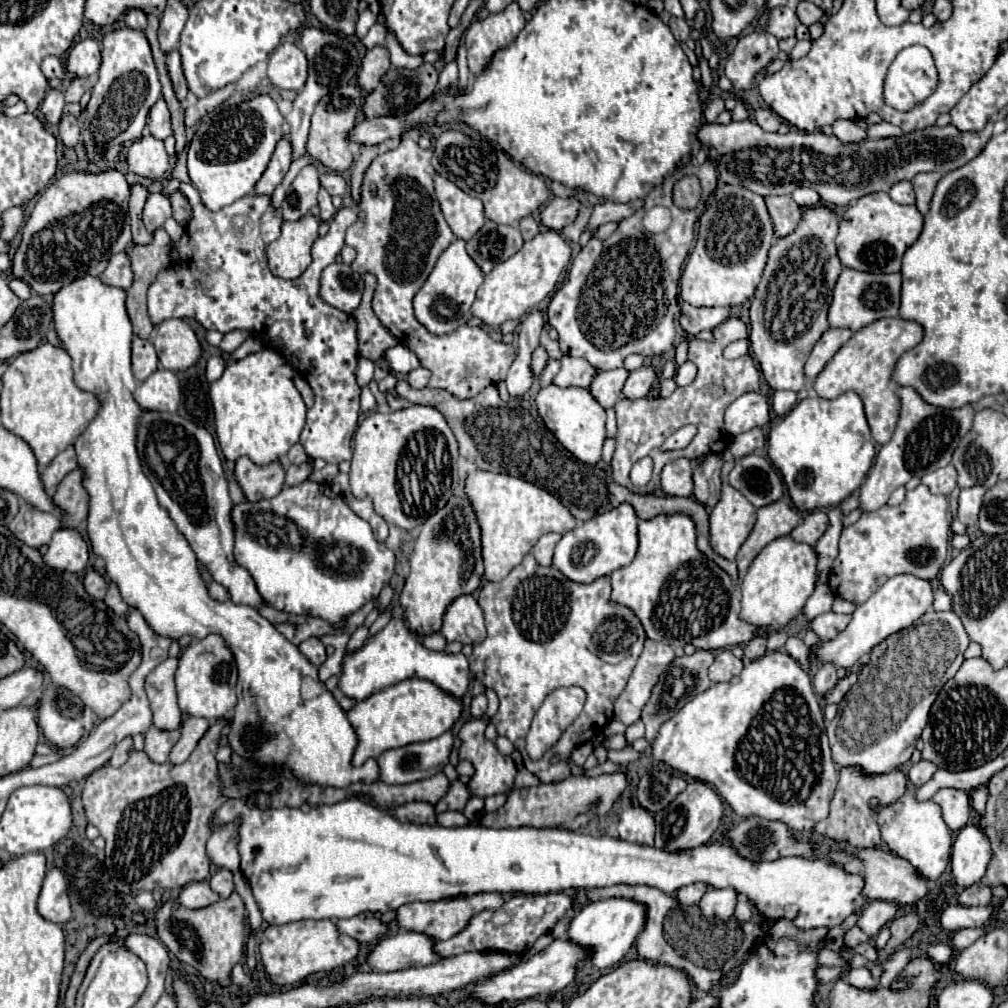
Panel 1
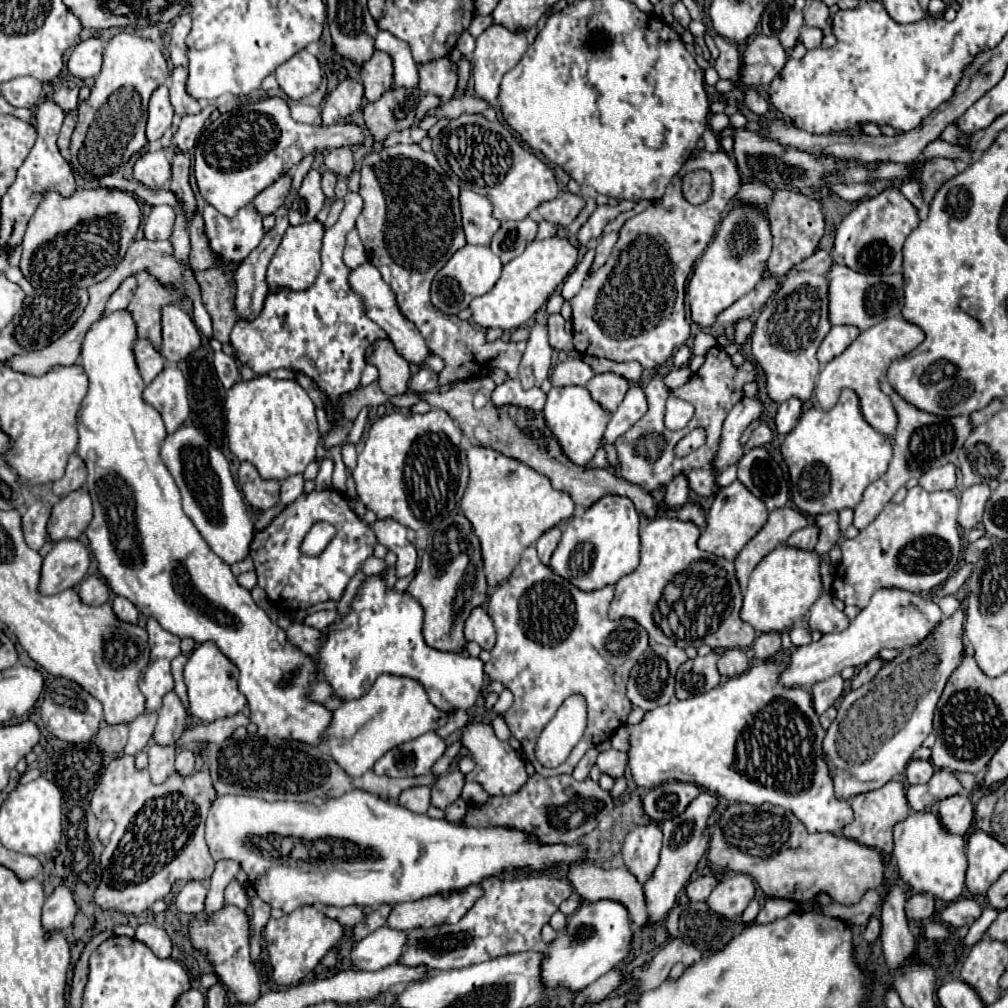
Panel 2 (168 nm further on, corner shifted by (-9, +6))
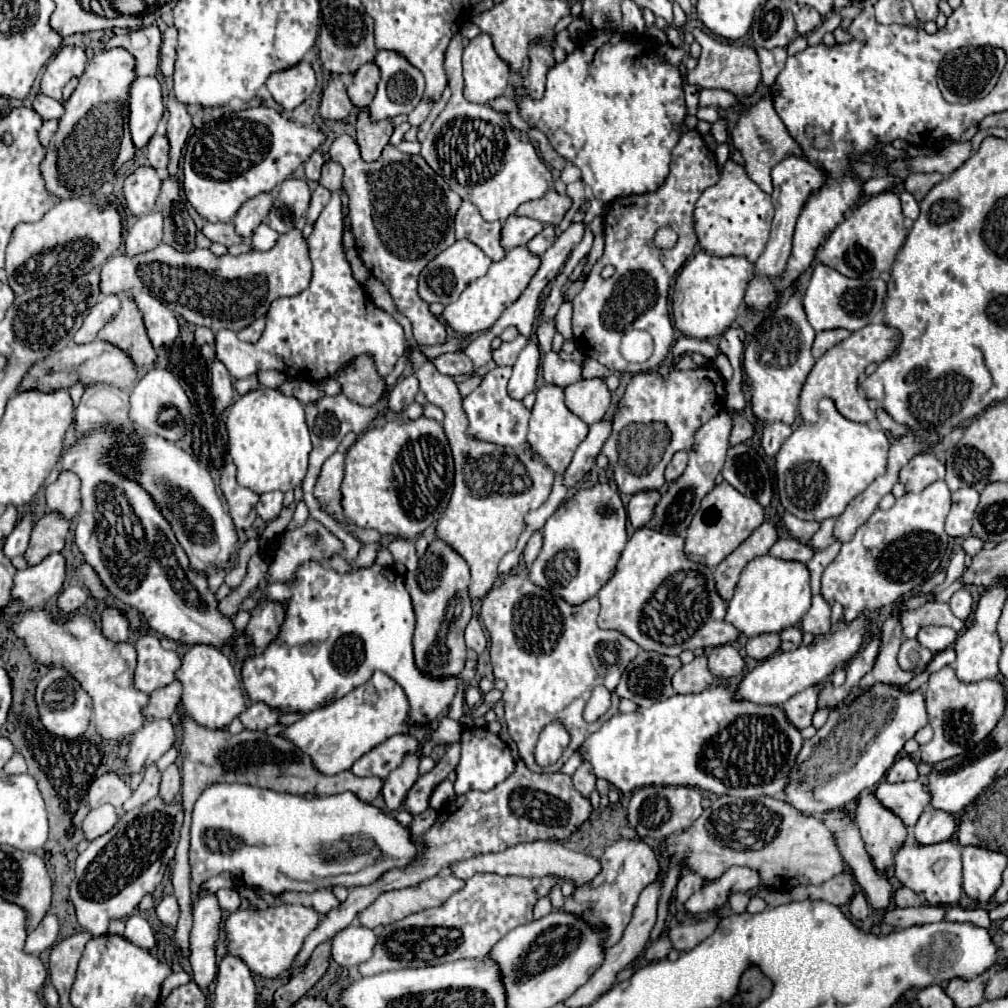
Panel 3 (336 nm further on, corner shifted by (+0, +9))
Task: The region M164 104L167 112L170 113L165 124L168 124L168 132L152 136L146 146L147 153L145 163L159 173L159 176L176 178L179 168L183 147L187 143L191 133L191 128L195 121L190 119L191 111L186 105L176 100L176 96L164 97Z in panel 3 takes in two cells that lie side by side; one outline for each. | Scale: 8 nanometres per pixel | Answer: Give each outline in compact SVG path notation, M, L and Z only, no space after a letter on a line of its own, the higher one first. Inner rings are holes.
M170 95L164 97L164 104L167 112L170 113L165 124L168 124L168 132L164 131L164 136L167 137L170 145L169 162L167 166L167 176L176 178L176 173L179 168L180 158L183 153L183 147L187 143L191 133L191 128L195 125L195 121L190 119L191 111L186 105L176 100L176 96Z
M164 134L152 136L150 142L146 146L147 153L145 163L159 173L159 176L165 177L167 174L167 166L169 162L170 145Z

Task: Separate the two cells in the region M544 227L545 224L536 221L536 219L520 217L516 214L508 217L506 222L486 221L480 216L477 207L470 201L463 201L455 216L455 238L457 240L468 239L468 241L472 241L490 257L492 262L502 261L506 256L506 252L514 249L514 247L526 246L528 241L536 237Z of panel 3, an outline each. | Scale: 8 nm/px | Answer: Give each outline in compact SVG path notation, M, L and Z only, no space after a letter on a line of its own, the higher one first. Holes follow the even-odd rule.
M463 201L455 216L455 238L457 240L468 239L468 241L472 241L490 257L492 262L502 261L506 256L506 250L501 246L502 226L503 222L484 220L475 205L470 201Z
M512 214L506 219L506 222L503 222L501 246L506 252L514 247L526 246L528 241L536 237L544 227L545 224L536 221L536 219Z

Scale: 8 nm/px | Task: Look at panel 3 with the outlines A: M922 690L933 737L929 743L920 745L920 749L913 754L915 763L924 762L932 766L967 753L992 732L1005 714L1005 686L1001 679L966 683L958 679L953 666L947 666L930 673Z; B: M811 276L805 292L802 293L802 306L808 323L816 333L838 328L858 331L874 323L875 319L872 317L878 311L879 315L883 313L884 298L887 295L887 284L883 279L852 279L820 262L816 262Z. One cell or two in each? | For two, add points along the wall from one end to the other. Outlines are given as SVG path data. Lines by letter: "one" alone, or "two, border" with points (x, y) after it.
A: one
B: one

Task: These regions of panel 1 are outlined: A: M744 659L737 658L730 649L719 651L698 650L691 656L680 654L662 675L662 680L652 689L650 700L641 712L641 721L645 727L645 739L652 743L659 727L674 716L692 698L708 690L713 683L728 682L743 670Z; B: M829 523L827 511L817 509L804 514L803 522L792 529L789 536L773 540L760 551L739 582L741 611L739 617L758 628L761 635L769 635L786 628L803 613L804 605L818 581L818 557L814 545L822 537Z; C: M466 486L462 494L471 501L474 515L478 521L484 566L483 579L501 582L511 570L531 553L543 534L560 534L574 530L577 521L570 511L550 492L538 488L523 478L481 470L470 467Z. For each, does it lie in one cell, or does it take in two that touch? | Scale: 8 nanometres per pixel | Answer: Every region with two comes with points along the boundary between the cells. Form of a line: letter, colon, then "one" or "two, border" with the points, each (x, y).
A: two, border (714, 652), (713, 662), (708, 669), (708, 677), (712, 683)
B: two, border (789, 534), (793, 539), (813, 547)
C: one

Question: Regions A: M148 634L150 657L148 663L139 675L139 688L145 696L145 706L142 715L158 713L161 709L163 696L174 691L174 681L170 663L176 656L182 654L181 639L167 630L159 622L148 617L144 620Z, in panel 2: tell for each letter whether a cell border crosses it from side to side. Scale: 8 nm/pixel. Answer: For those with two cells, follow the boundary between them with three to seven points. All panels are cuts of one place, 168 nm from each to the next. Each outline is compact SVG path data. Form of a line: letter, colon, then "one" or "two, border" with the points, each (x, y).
A: one

